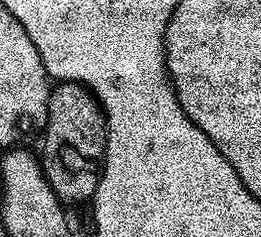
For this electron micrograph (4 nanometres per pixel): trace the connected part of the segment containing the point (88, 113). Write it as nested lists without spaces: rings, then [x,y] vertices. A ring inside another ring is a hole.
[[[57,83],[49,93],[47,121],[43,128],[44,135],[45,140],[41,143],[39,158],[45,179],[51,185],[51,189],[62,204],[88,204],[97,191],[105,162],[105,112],[101,110],[101,105],[97,102],[93,92],[87,87],[82,87],[80,83]]]

